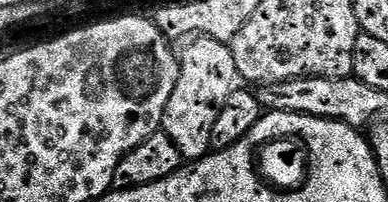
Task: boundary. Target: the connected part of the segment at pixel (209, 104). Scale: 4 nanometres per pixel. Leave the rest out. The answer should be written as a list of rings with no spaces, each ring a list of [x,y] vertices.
[[[199,36],[187,44],[181,50],[177,88],[173,88],[173,96],[169,96],[161,130],[169,136],[169,140],[173,140],[173,144],[177,144],[183,159],[194,164],[212,153],[213,124],[217,124],[219,110],[225,108],[229,96],[240,89],[241,79],[237,72],[237,60],[233,60],[228,43]]]

